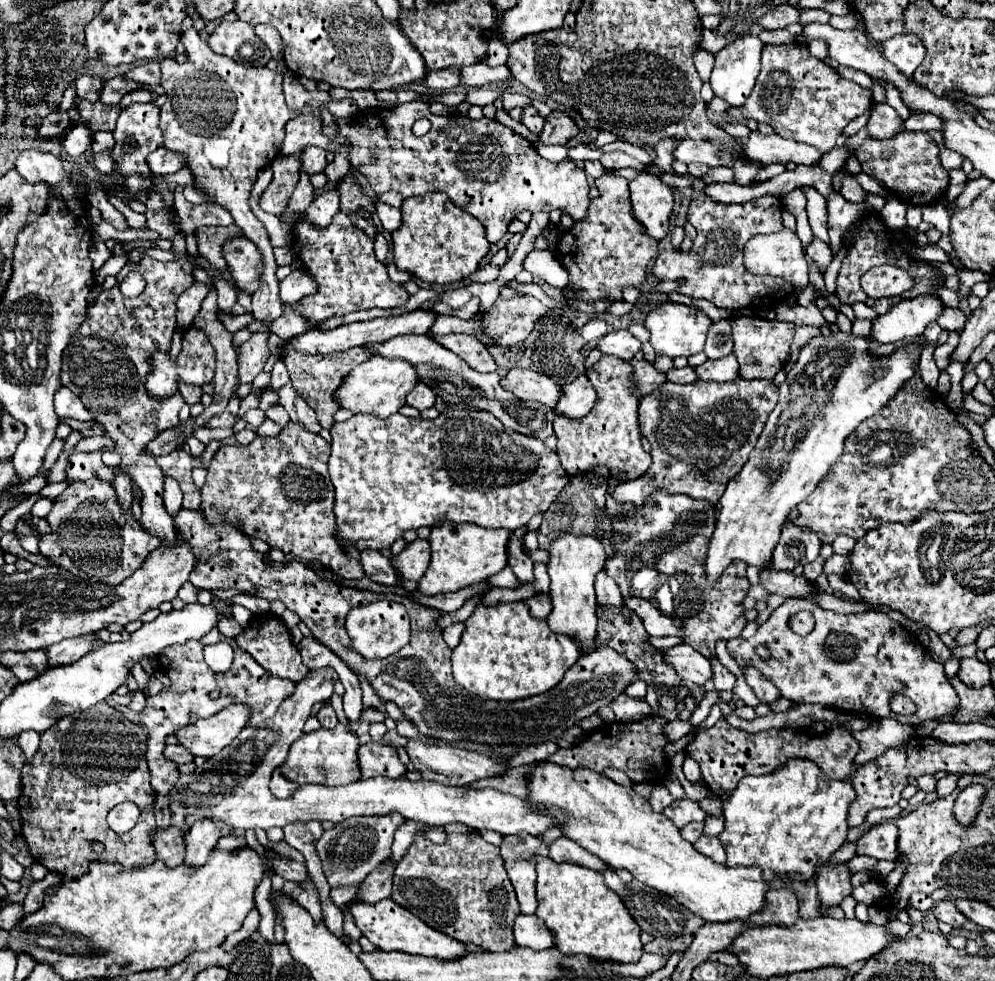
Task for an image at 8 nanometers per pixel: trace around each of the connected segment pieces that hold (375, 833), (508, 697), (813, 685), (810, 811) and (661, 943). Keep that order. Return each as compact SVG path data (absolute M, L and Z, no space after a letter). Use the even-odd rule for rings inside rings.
M351 816L325 830L315 848L323 862L323 872L329 886L353 886L365 880L369 872L373 872L381 862L391 856L391 840L395 828L399 828L399 824L403 822L403 816Z
M509 602L509 604L499 604L499 606L477 604L465 624L467 624L467 628L461 636L461 642L453 650L453 656L451 656L453 676L459 686L463 686L467 692L471 692L483 700L511 702L511 700L523 700L527 696L543 694L543 692L555 688L563 680L565 672L581 656L579 648L575 646L575 642L569 636L553 634L543 620L531 618L529 608L523 602Z
M787 598L771 612L769 620L759 626L755 636L749 640L729 640L727 650L739 668L757 668L779 688L783 698L795 704L819 702L843 712L883 718L893 716L889 698L893 692L901 692L917 706L917 710L911 716L899 714L897 720L911 726L917 726L921 720L949 716L959 710L959 696L949 684L943 664L933 660L929 650L921 646L907 628L881 612L869 610L845 616L823 610L813 600ZM799 610L809 610L815 616L815 628L807 636L799 636L789 628L789 618ZM757 644L769 646L769 660L755 654Z
M791 760L771 774L745 776L723 800L725 830L719 840L727 854L725 864L759 866L767 884L787 880L791 874L799 874L799 880L807 882L845 842L847 806L853 800L851 782L827 778L811 760Z
M677 936L677 938L655 938L653 942L643 946L643 952L653 952L653 954L663 954L671 956L679 950L685 950L691 944L693 936Z

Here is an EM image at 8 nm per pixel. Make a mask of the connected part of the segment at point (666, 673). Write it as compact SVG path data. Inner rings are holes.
M597 608L597 618L601 618L601 624L597 626L597 638L591 650L599 648L599 646L611 646L613 650L617 650L619 654L625 654L639 670L639 678L643 678L647 684L665 684L667 688L677 686L679 678L675 674L675 670L671 670L671 666L667 666L661 658L661 654L649 644L649 634L645 632L639 616L635 616L635 612L631 612L629 608Z

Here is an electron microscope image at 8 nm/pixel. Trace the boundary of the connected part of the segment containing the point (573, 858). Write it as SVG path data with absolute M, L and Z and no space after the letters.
M565 836L549 842L547 846L549 846L549 858L553 858L555 862L571 862L571 864L579 864L579 866L585 866L585 868L591 868L597 872L607 868L607 864L603 860L589 854L587 850L583 850L579 844L571 842Z

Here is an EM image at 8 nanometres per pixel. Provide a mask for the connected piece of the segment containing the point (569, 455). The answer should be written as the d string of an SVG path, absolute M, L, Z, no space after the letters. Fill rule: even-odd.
M601 356L601 360L587 370L587 378L599 394L599 400L595 402L595 408L581 420L569 420L565 416L555 418L557 454L569 476L591 472L597 466L607 466L609 494L613 496L617 484L639 478L651 464L651 456L641 448L641 432L637 424L639 394L631 392L631 366L615 356Z

